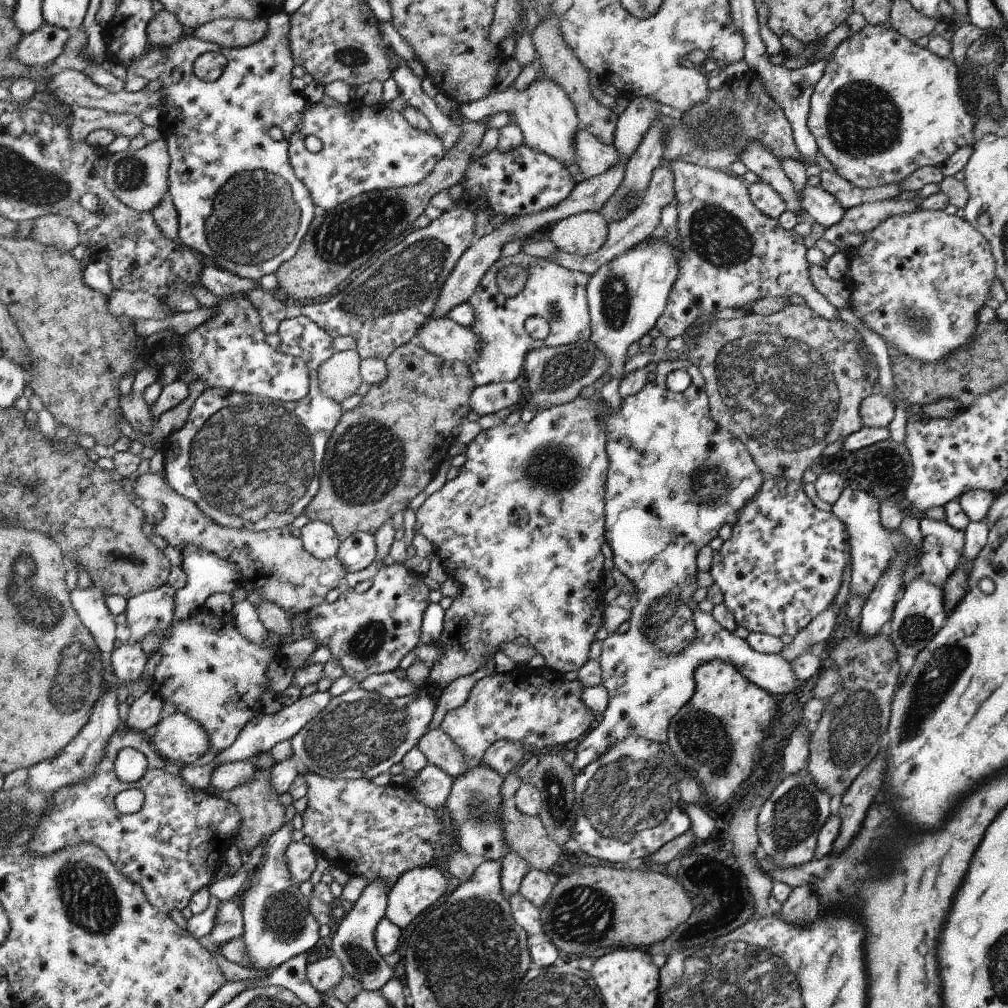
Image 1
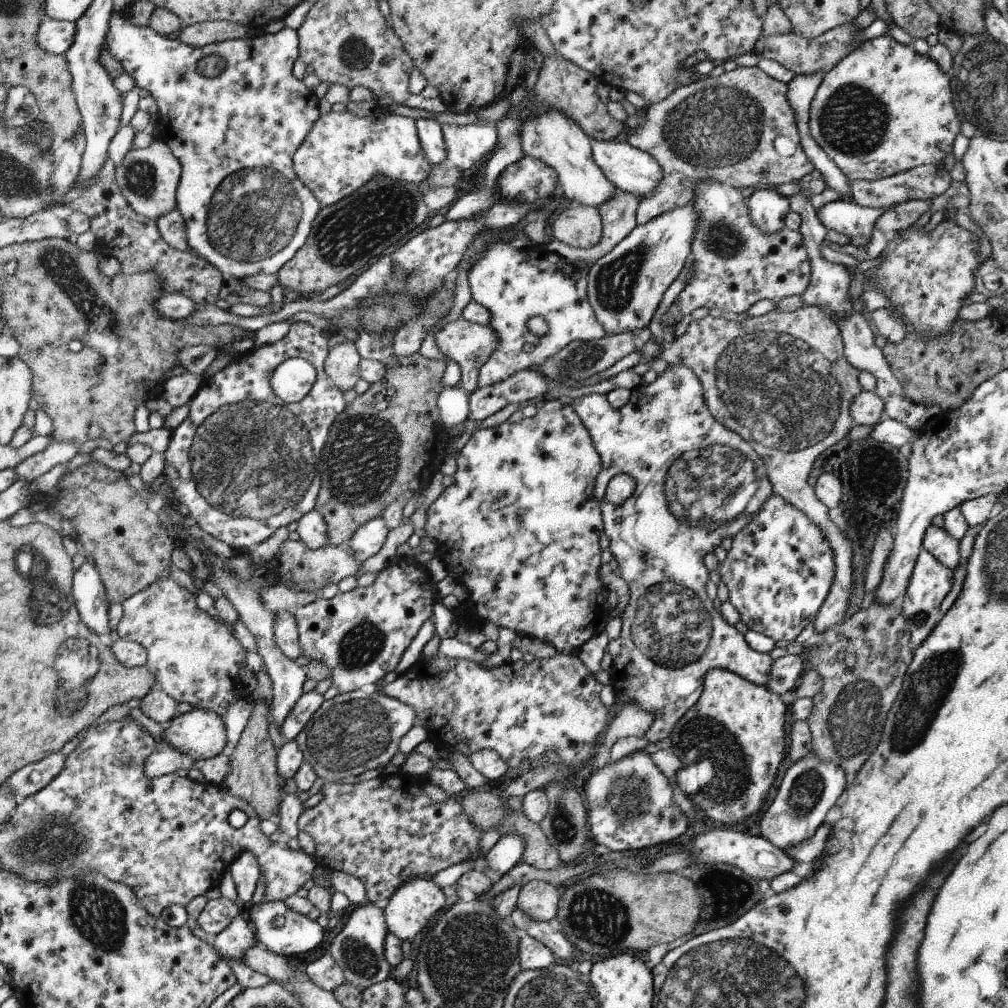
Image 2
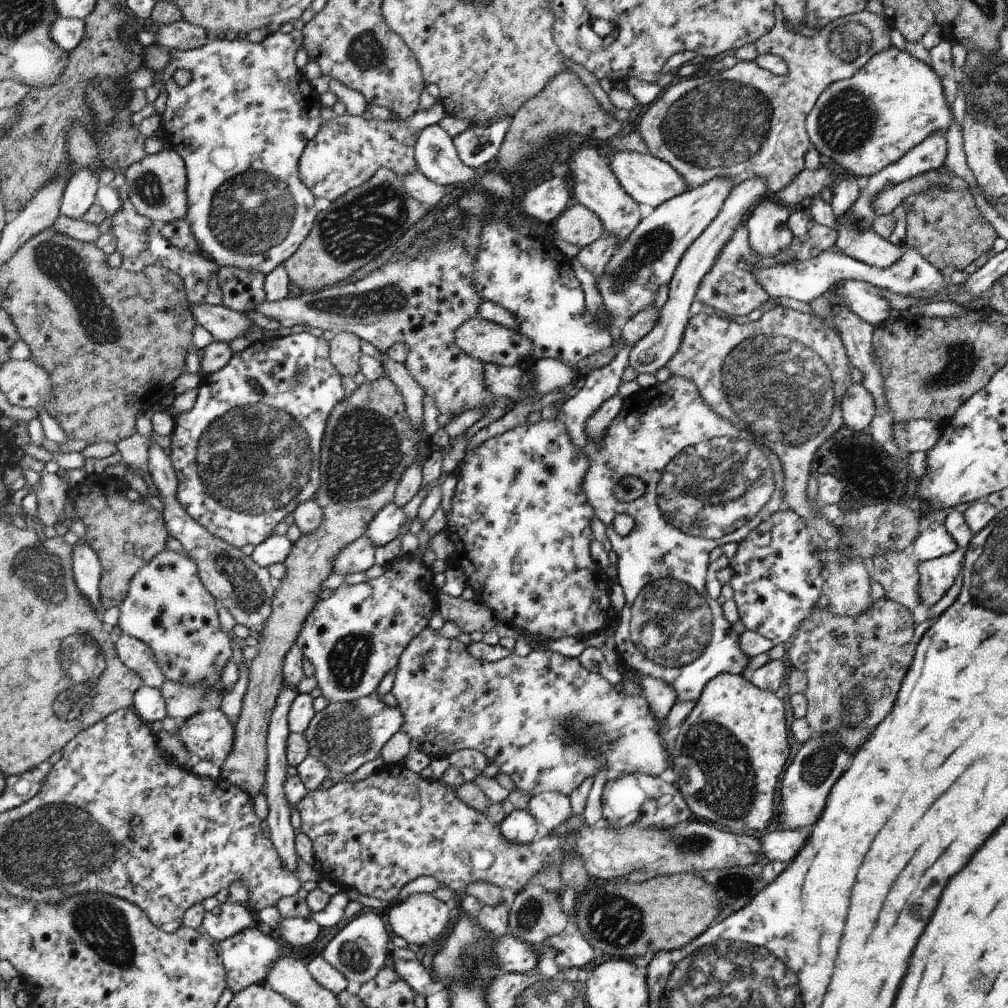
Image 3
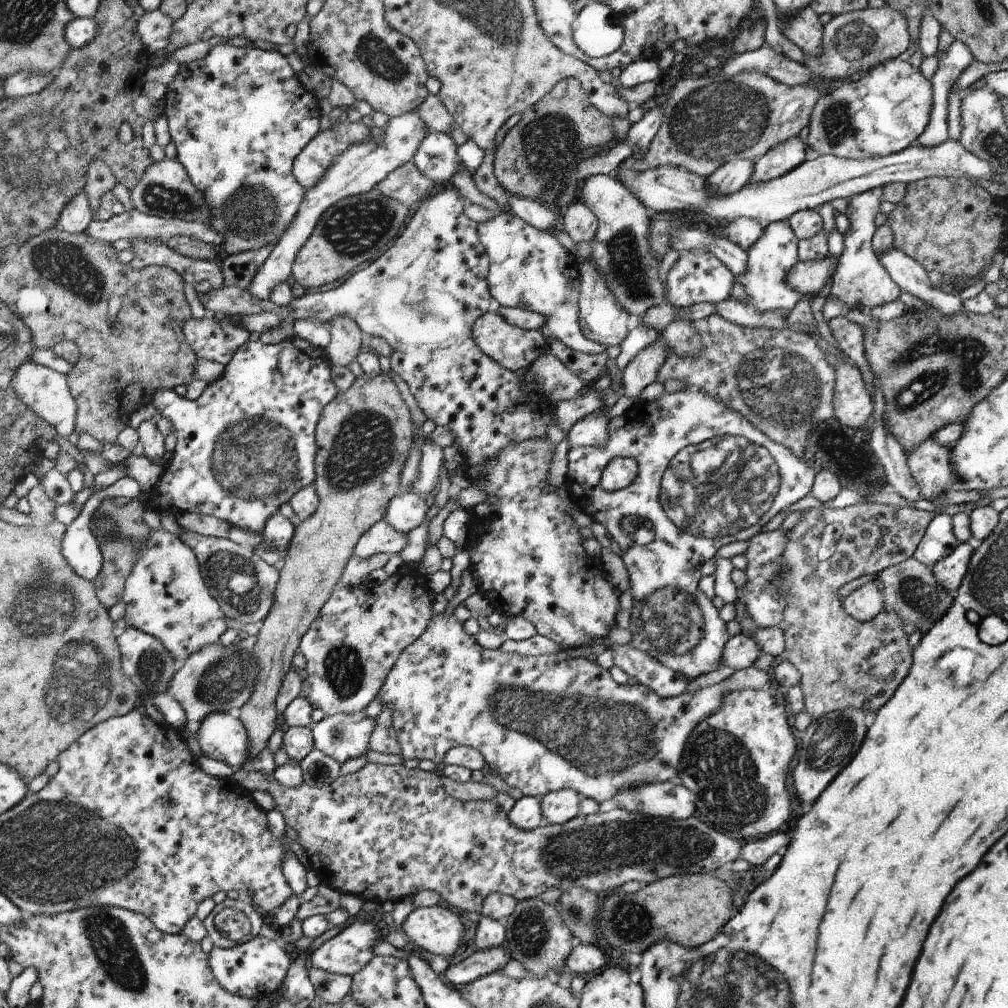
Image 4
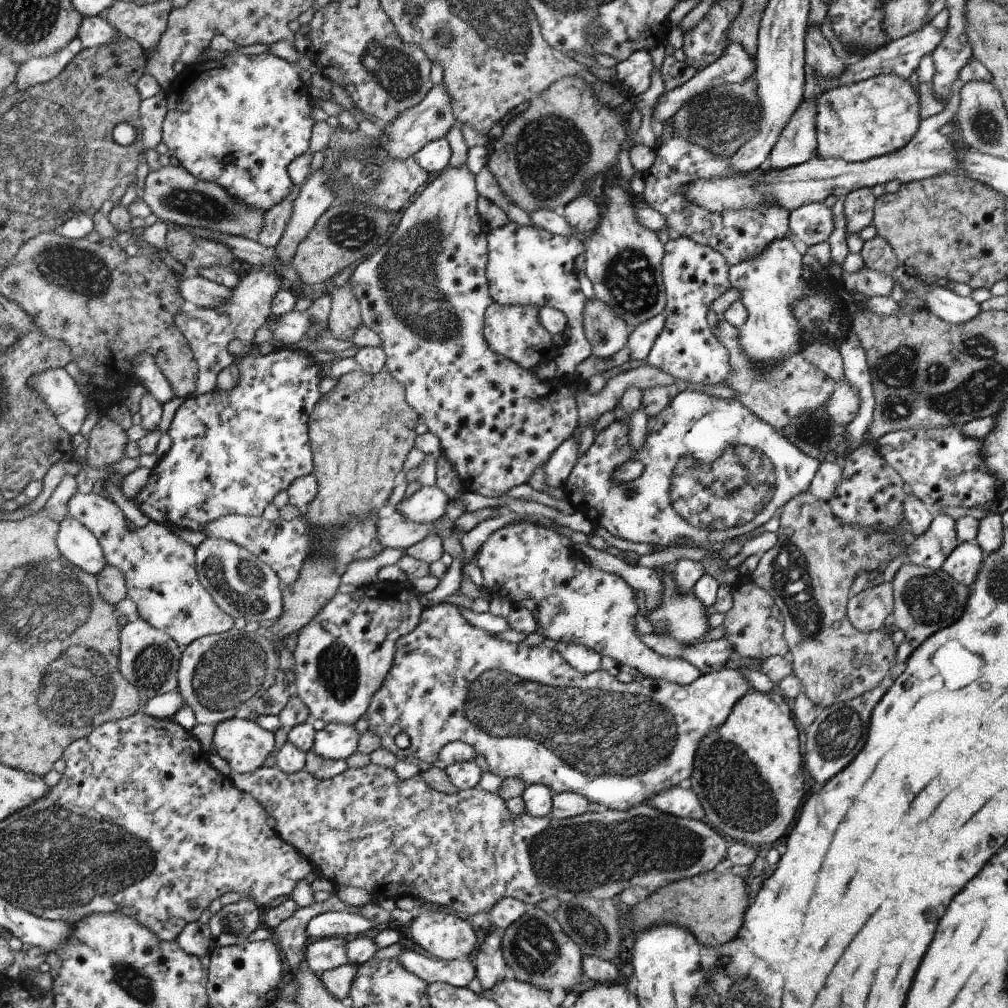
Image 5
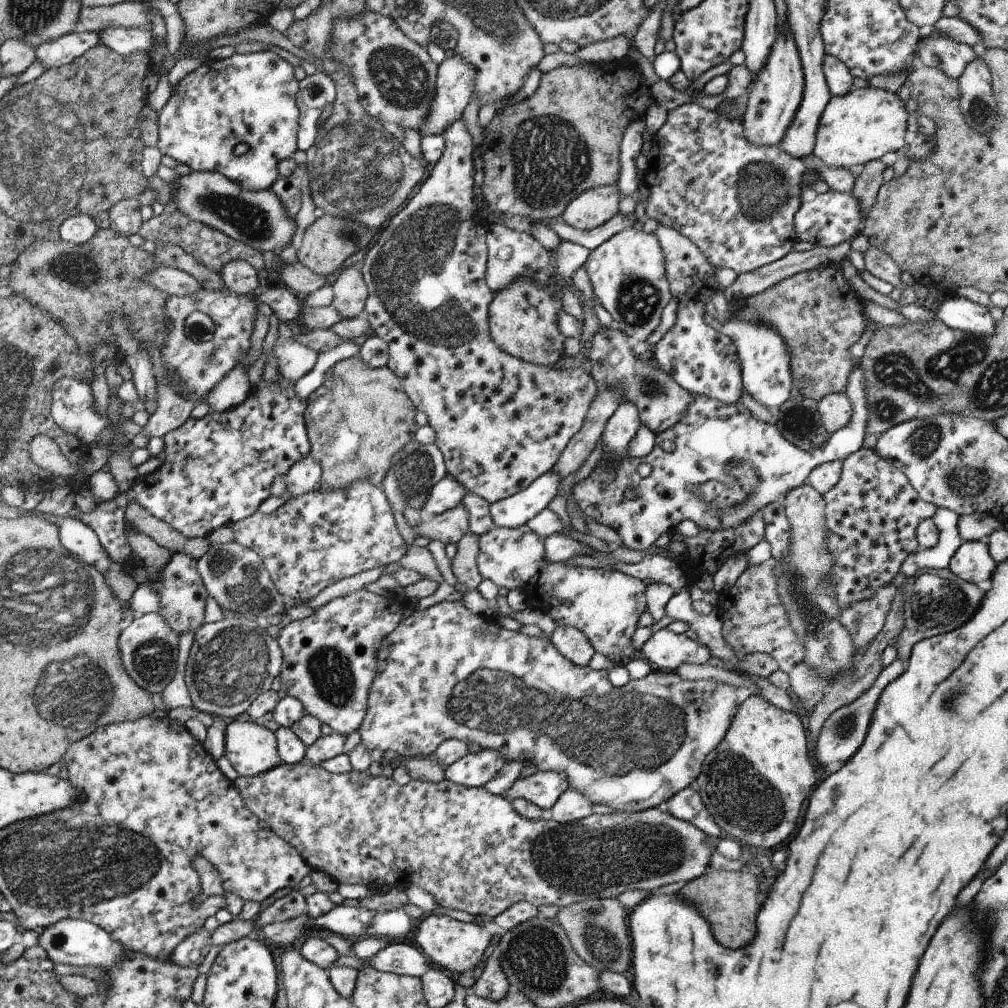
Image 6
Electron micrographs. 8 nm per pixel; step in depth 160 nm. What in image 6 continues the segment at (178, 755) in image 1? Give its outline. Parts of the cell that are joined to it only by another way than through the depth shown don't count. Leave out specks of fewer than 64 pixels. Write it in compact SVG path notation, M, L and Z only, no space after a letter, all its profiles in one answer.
M248 717L229 722L225 745L225 755L240 777L251 777L282 764L277 736Z

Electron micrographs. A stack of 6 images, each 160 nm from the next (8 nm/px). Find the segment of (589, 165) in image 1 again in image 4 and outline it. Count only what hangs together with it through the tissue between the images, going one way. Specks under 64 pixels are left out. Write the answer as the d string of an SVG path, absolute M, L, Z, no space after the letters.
M948 139L935 147L910 145L902 152L883 157L847 159L836 155L820 155L805 161L778 178L744 185L731 195L714 195L705 184L705 178L682 167L664 165L648 170L621 168L620 179L636 198L643 202L650 214L660 211L700 211L711 223L731 222L738 217L756 219L764 226L769 222L789 219L795 212L818 209L826 202L850 199L858 193L890 184L890 182L916 183L934 177L962 179L979 178L996 181L995 170L990 163L968 152L961 142Z

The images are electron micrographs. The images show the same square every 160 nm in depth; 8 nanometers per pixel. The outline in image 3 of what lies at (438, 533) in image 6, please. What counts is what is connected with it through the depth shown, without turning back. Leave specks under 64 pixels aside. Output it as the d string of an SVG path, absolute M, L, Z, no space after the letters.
M366 535L357 538L336 553L331 560L332 570L339 575L366 572L374 564L378 548Z

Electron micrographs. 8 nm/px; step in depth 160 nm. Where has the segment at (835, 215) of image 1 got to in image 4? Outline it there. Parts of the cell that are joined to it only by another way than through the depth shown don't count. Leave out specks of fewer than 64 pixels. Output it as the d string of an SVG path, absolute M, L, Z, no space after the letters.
M896 247L877 254L880 264L886 269L889 277L902 290L917 296L920 300L930 304L930 308L938 309L947 315L958 314L964 309L959 295L945 293L932 281L927 270L918 264L911 256Z

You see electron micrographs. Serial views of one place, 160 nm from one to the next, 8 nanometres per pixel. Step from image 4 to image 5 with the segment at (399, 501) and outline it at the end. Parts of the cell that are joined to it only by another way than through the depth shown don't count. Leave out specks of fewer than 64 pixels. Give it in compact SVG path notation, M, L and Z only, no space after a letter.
M423 486L409 497L404 497L395 508L405 519L412 522L435 523L446 516L450 499L438 486Z

